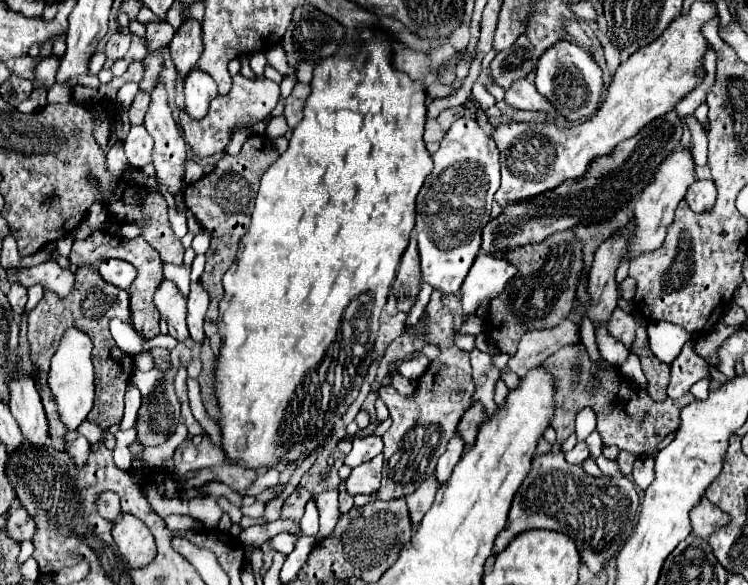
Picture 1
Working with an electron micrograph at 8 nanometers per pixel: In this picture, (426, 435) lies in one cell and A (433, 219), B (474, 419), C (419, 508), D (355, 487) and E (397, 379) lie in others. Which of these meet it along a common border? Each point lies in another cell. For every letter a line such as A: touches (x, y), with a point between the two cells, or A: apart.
A: touches (440, 291)
B: touches (461, 416)
C: touches (420, 485)
D: touches (381, 475)
E: touches (401, 394)

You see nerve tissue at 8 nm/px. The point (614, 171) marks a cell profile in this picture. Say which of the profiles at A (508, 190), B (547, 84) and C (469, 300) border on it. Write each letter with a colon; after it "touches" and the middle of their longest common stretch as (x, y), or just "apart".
A: touches (589, 164)
B: apart
C: touches (487, 253)

